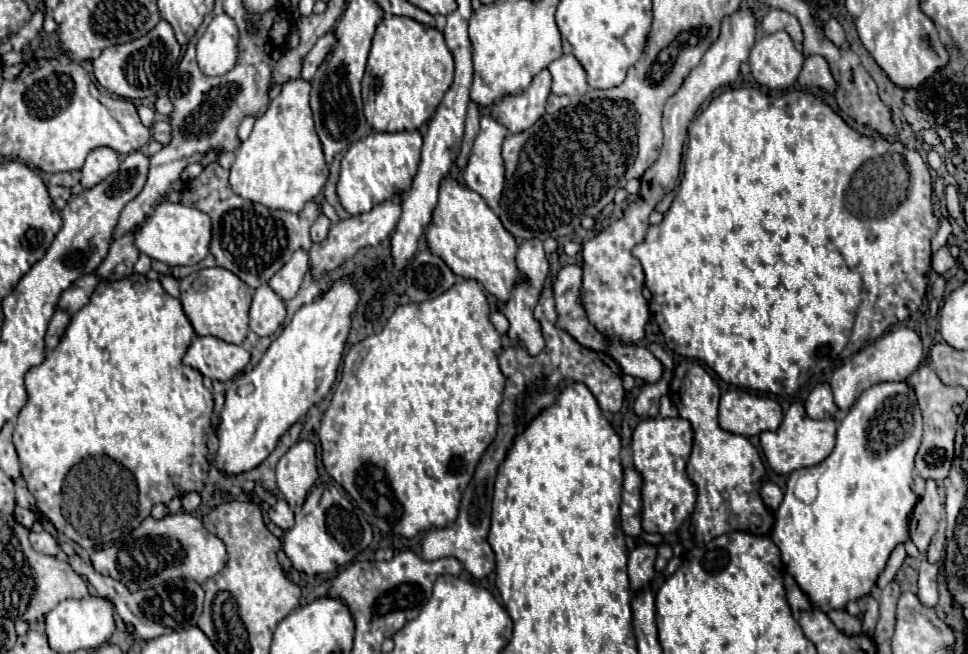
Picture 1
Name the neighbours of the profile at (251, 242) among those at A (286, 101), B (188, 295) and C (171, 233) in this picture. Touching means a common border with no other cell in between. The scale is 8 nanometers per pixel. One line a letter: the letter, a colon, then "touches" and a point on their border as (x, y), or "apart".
A: touches (261, 203)
B: touches (221, 267)
C: touches (209, 239)

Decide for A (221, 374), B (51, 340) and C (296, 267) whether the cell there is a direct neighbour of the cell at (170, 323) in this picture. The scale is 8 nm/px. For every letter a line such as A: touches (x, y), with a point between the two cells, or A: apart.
A: touches (189, 365)
B: touches (61, 336)
C: apart

